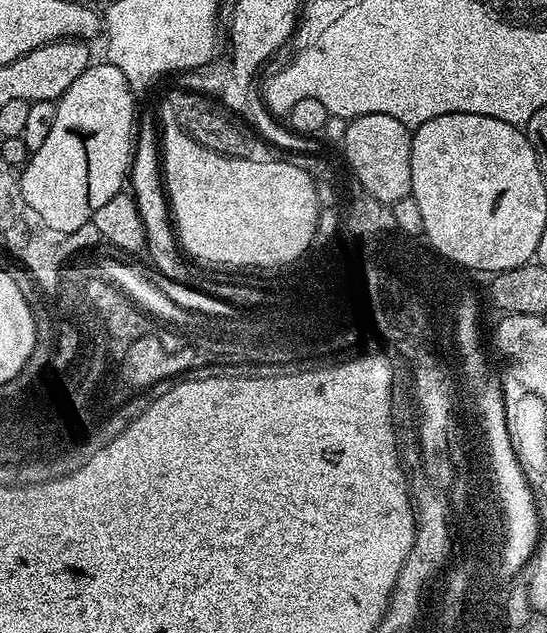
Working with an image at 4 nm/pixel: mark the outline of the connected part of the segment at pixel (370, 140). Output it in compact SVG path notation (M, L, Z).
M383 113L361 115L348 120L343 150L354 177L361 182L360 190L388 205L410 195L412 140L410 128Z

